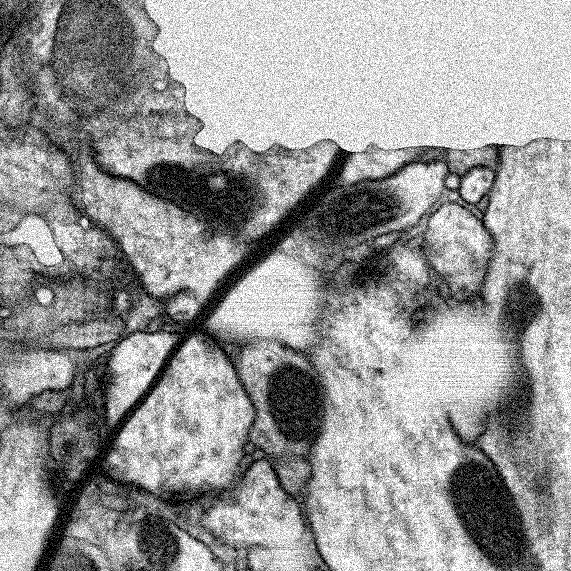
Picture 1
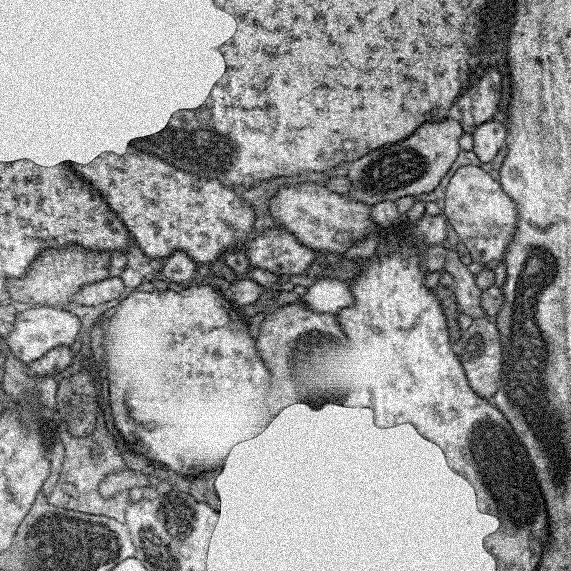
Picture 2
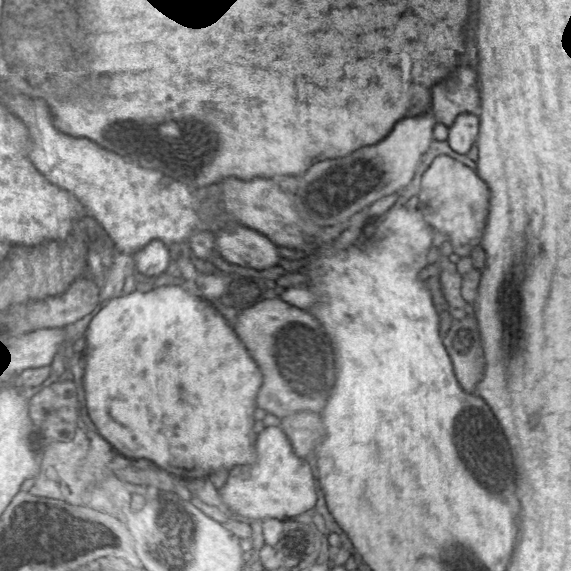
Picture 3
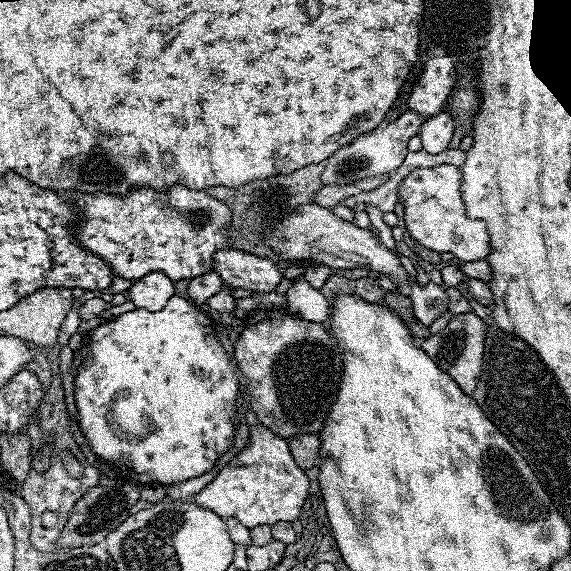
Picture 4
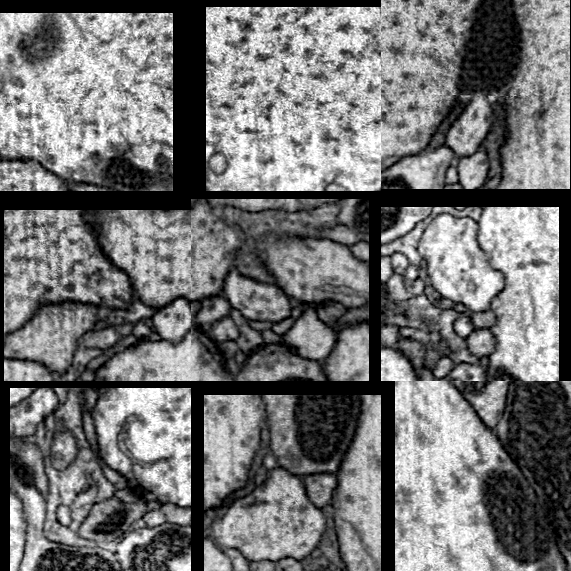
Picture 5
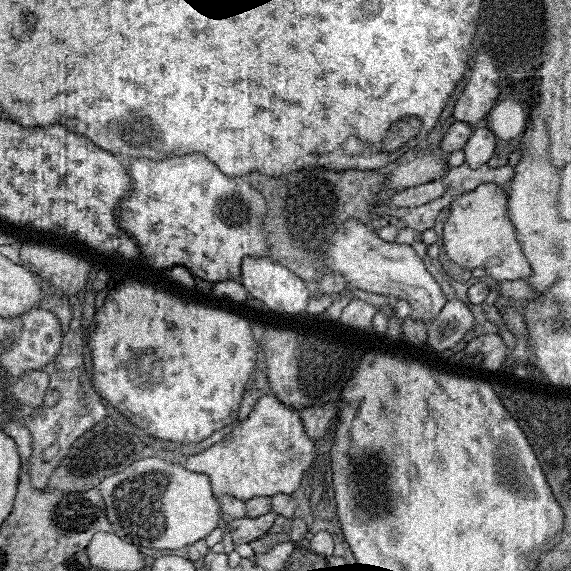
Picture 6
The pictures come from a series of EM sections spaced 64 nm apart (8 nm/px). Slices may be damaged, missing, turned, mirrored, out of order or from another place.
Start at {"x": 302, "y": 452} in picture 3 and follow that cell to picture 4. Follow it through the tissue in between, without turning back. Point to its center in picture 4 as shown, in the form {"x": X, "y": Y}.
{"x": 305, "y": 449}

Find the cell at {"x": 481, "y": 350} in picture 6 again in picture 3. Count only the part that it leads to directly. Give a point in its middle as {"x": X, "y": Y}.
{"x": 463, "y": 341}

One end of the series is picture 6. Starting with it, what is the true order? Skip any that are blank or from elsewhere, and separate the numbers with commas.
6, 4, 5, 2, 1, 3

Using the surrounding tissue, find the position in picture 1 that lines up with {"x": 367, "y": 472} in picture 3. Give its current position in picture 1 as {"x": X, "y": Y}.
{"x": 355, "y": 517}

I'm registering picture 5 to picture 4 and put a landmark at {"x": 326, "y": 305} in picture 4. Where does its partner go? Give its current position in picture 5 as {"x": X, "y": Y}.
{"x": 335, "y": 344}

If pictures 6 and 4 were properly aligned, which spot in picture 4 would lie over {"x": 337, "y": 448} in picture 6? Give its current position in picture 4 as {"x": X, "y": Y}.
{"x": 327, "y": 481}

